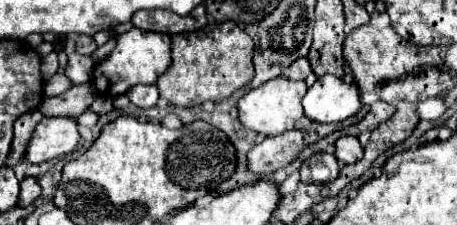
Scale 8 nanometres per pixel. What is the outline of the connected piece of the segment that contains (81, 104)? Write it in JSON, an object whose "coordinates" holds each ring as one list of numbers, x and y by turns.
{"coordinates":[[91,83,75,85,57,97,43,97,39,111,45,117,79,117,85,109,89,109,97,95,99,93]]}

